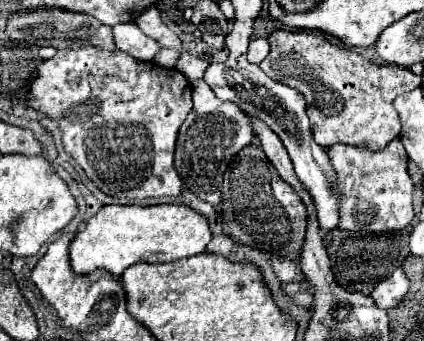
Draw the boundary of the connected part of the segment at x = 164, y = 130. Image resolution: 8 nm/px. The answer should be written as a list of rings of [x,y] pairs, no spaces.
[[[82,46],[78,50],[58,50],[54,58],[46,60],[40,64],[38,68],[38,78],[34,80],[34,84],[30,86],[30,98],[28,98],[28,104],[34,108],[34,110],[40,110],[44,112],[46,116],[50,116],[52,120],[58,122],[58,126],[62,128],[62,144],[66,148],[66,152],[82,166],[82,170],[88,174],[88,178],[104,192],[104,194],[110,194],[110,196],[116,196],[116,198],[150,198],[150,196],[178,196],[180,194],[180,186],[182,186],[182,180],[178,176],[178,172],[174,170],[174,144],[176,144],[176,136],[178,136],[178,130],[180,130],[180,124],[184,122],[184,118],[188,116],[188,112],[192,110],[192,98],[190,98],[190,92],[192,92],[192,86],[190,82],[186,80],[184,74],[180,74],[178,70],[168,70],[168,68],[162,68],[158,64],[150,64],[150,62],[140,62],[120,50],[114,50],[114,52],[108,52],[100,46]]]

